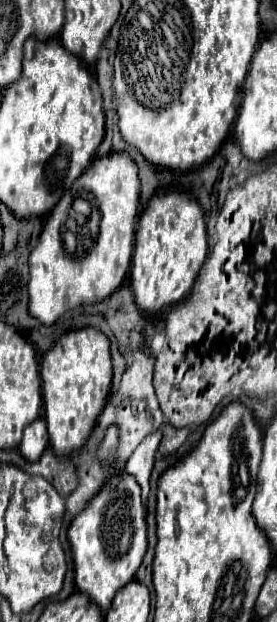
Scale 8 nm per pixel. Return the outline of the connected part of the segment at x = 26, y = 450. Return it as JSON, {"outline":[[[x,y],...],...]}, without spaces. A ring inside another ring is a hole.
{"outline":[[[37,418],[29,426],[25,426],[23,440],[19,444],[19,452],[25,458],[29,458],[29,462],[33,462],[33,460],[37,460],[41,456],[41,450],[45,450],[45,446],[49,446],[47,426],[45,426],[43,418]]]}

